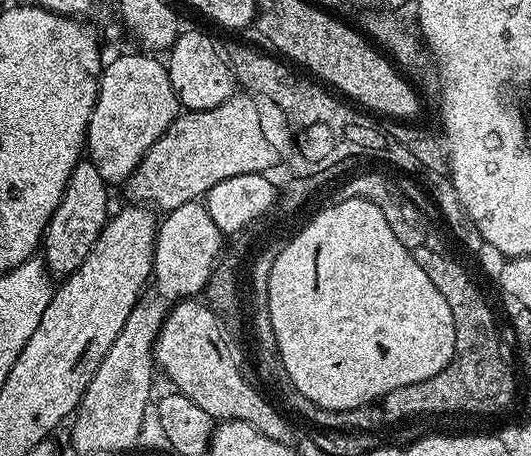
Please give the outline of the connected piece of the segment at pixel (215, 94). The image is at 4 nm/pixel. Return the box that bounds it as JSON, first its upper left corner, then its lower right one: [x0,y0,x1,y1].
[165,29,235,110]

